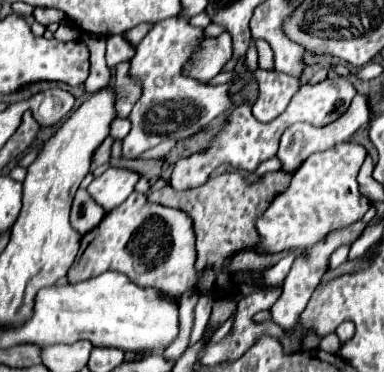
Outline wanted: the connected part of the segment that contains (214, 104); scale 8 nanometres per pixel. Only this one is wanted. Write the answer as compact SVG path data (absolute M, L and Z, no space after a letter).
M170 17L156 23L142 43L138 43L136 55L130 61L130 79L142 83L142 97L130 111L128 119L132 129L122 139L122 157L138 157L140 153L156 147L166 135L174 139L194 135L230 107L228 85L210 87L204 81L182 75L182 65L190 59L200 37L202 29L188 25L186 19Z

